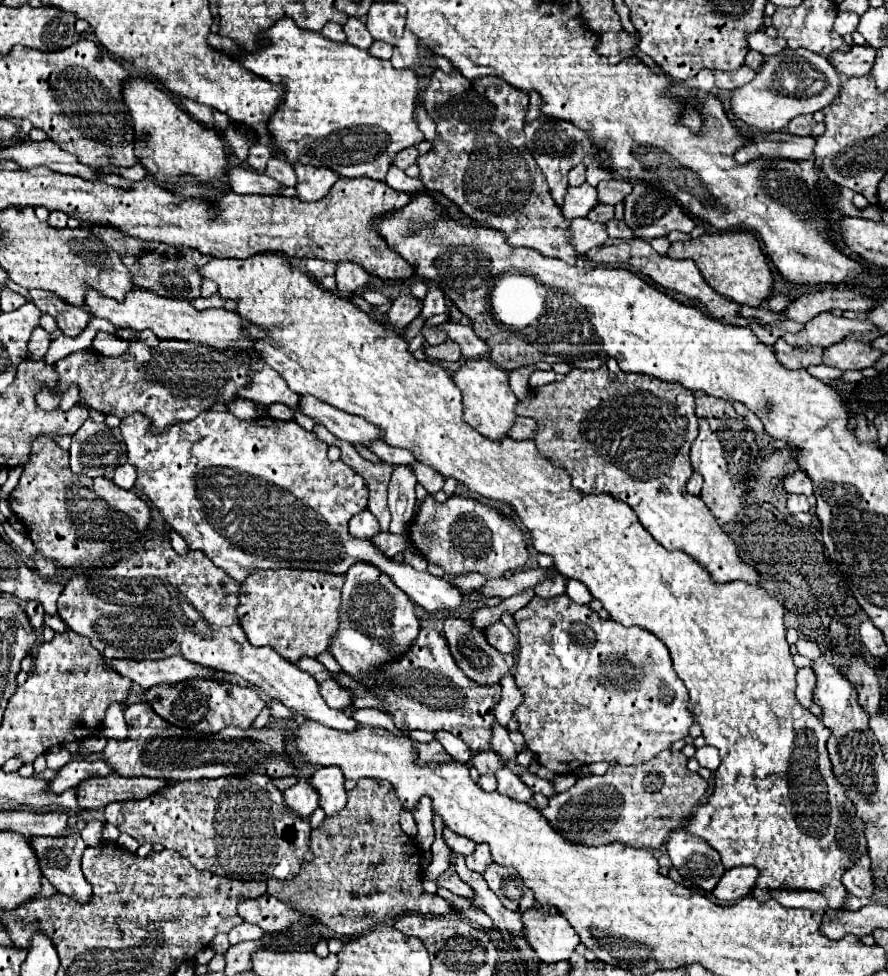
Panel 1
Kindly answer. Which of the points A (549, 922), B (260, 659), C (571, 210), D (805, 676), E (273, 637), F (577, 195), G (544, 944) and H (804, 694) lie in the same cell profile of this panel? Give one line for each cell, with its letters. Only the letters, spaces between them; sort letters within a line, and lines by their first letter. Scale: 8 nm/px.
A G
B
C F
D H
E

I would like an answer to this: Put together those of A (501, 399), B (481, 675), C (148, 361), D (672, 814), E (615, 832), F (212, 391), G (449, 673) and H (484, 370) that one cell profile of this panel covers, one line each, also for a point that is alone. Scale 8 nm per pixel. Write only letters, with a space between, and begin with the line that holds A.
A H
B
C F
D E
G

